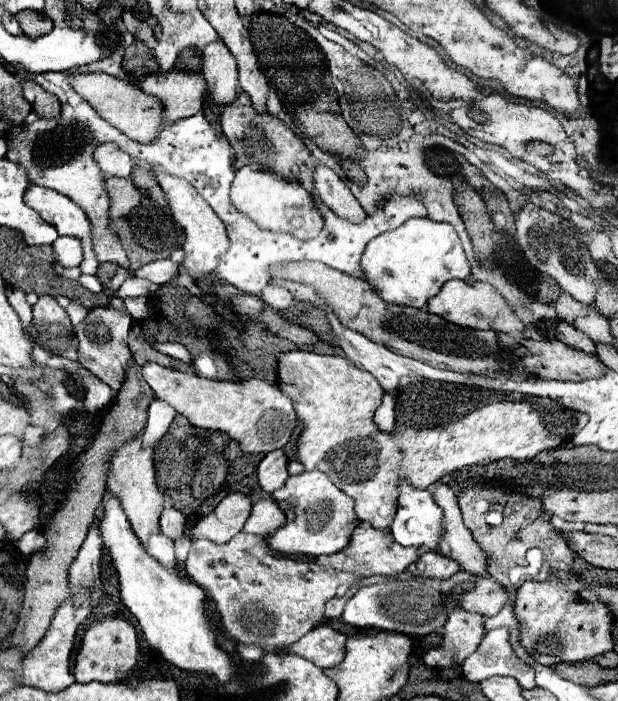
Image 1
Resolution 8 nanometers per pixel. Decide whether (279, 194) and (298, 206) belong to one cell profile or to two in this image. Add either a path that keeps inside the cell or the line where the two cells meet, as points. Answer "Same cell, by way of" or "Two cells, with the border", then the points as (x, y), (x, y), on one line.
Same cell, by way of (291, 198)

